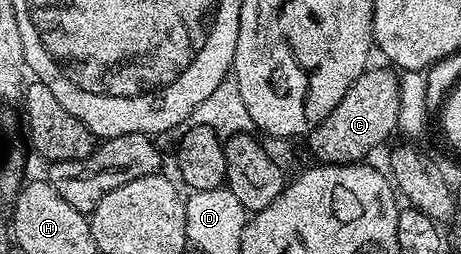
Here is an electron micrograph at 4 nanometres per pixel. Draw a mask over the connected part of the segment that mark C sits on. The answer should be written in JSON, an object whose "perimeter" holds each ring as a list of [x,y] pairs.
{"perimeter":[[[370,66],[364,74],[343,94],[339,106],[323,118],[319,127],[308,133],[309,152],[314,161],[323,164],[356,164],[369,158],[369,155],[388,138],[397,132],[399,118],[399,76],[392,67]]]}

